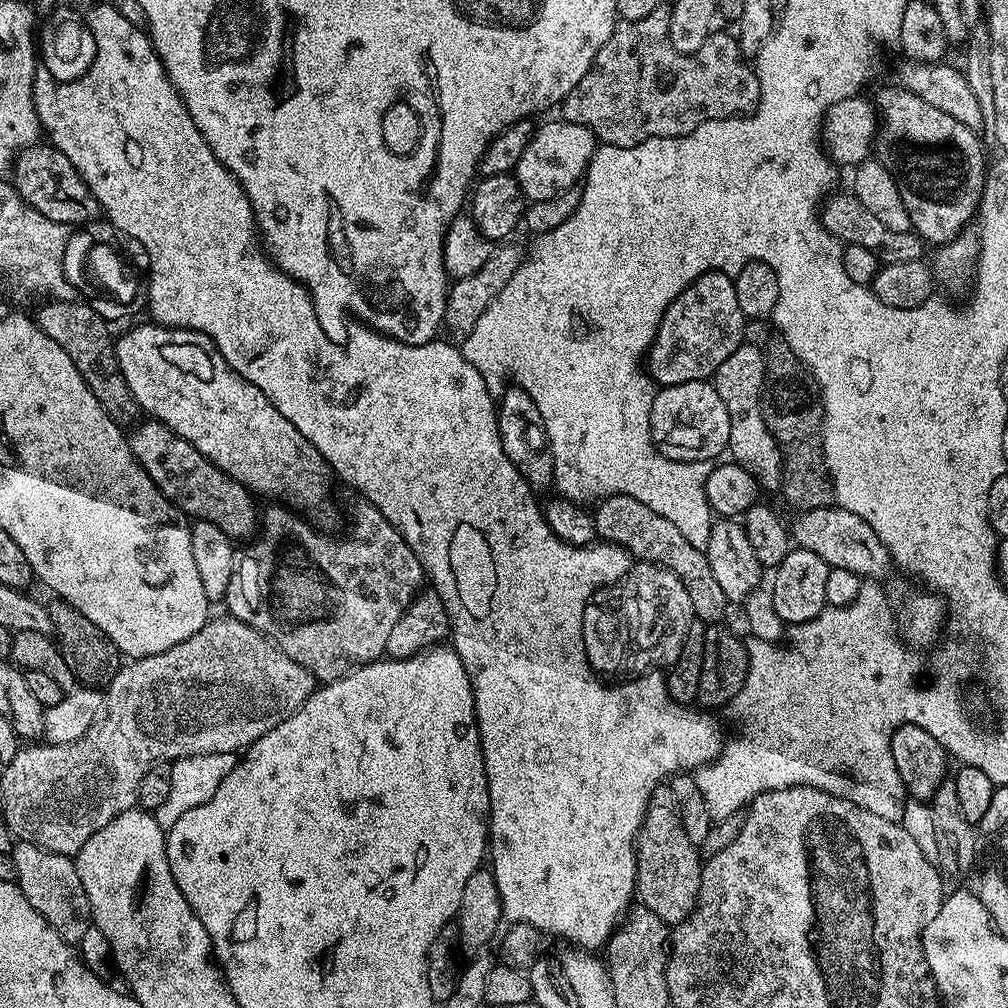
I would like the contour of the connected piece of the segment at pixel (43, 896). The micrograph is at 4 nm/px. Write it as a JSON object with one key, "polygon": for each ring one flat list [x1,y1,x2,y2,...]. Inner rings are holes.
{"polygon":[[25,840,13,847,11,858,16,871,15,883,19,884,22,894,26,894,26,902,50,922,54,930,58,930,66,943,79,945,82,934,93,927,90,898,86,898,86,890,82,887,82,878,78,878,78,870,73,857,54,854,50,850,40,848]]}

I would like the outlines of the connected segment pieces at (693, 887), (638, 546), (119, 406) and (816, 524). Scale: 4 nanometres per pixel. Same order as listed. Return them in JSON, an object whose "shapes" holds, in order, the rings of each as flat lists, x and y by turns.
{"shapes":[[[667,783,659,784,650,794,642,826,636,835,636,890,639,903,658,914,669,926,682,923,696,908,700,893,702,852,690,842,682,830,682,818,674,802,674,794]],[[606,496,595,508,596,535,601,541,619,544,637,561,657,564,673,572,690,594,692,614,697,621,720,622,725,619,726,601,722,586,718,586,714,579,714,570,710,570,707,551,690,546,690,542,682,538,682,530,678,530,670,518,662,518,662,514,650,510,646,502,638,502,638,498,629,496]],[[48,300,41,304,44,305,41,306,40,313,35,313,34,316,36,325,47,336,54,338,54,342,58,342,66,354,70,354,70,362,78,366,78,374,82,374,86,386,90,386,90,394,98,398,114,423,121,426,135,425,142,413,134,394,130,394,130,386,126,386,126,378,122,378,114,336,108,333,109,321,100,317,88,302,71,304,65,300]],[[829,506,800,512,797,517,790,524,790,535,795,547,818,554,818,558,825,560,829,568,850,570,872,582,883,581,883,576,888,571,893,571,892,556,886,546,880,541,878,534,870,530,870,525,858,518,858,514,850,514,850,510,839,506]]]}

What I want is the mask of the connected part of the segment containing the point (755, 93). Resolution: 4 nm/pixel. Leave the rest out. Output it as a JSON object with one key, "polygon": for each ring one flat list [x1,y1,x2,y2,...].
{"polygon":[[662,6,654,10,654,14,646,14,646,18,617,23,608,41,598,50,590,70,582,74,582,82,578,82,578,86,574,86,574,90,570,90,559,105,559,115,591,129,600,144,629,148,650,138,683,133,689,126,707,120,725,120,751,113,760,100,760,78,740,51,739,39,733,33,731,36,728,32,717,30,706,38,706,42,702,42,697,52,687,56,676,52,668,43,668,14,669,9]]}

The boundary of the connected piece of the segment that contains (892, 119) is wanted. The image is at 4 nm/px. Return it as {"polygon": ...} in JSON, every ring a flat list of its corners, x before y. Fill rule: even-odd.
{"polygon":[[900,86,882,89,874,96,874,103,878,109,874,156,886,166,886,170,890,170,898,186,898,194,902,194,906,214,910,214,911,231,929,245,948,244,971,225,968,224,971,220,973,223,980,206,986,179,986,160,984,162,984,148,978,138,980,136,945,111,930,106,917,94,905,91]]}

